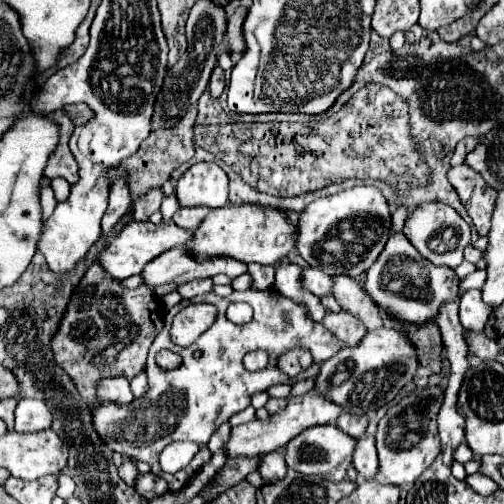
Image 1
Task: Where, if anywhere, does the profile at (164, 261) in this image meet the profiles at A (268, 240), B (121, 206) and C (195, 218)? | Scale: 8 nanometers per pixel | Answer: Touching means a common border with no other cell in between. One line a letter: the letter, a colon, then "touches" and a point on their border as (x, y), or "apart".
A: touches (215, 256)
B: apart
C: apart

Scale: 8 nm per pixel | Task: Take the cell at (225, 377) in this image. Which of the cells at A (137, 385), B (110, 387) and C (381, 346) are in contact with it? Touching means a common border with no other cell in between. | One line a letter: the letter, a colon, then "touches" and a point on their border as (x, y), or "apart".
A: touches (147, 386)
B: touches (115, 403)
C: touches (328, 358)

